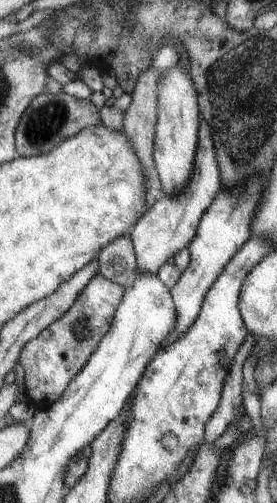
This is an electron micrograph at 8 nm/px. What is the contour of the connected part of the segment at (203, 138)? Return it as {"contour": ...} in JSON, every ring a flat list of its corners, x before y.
{"contour":[[201,118,198,127,196,160,188,186,177,196,160,195,130,231,136,253,136,273,156,274,169,257,175,257,194,238,201,216,222,188,220,169,216,160,214,141,209,124]]}

